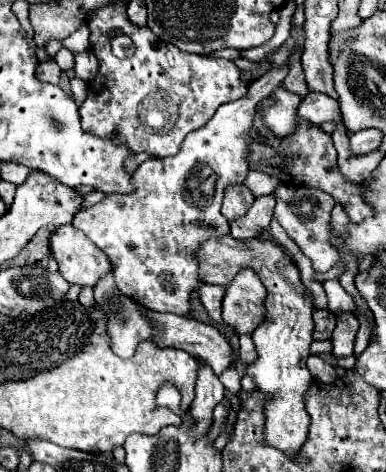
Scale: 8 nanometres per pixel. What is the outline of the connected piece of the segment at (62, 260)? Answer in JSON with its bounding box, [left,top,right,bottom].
[50,224,112,286]

